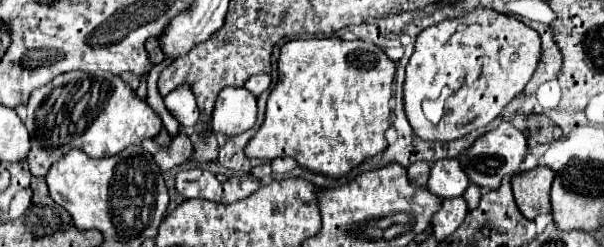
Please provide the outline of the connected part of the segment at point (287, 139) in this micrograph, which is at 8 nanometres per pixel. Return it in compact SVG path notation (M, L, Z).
M299 39L281 47L277 61L279 79L267 99L265 121L255 137L247 143L247 157L277 159L293 157L301 167L329 177L341 177L365 159L387 149L385 131L389 129L395 63L375 43L329 39Z

